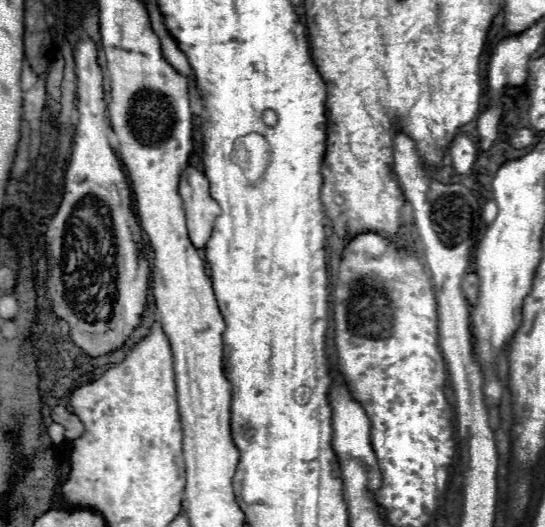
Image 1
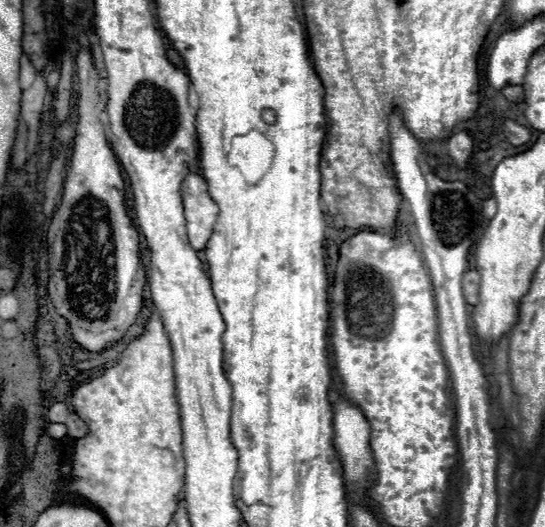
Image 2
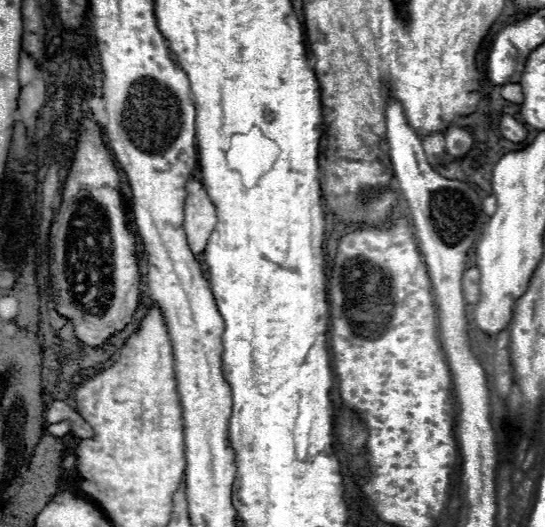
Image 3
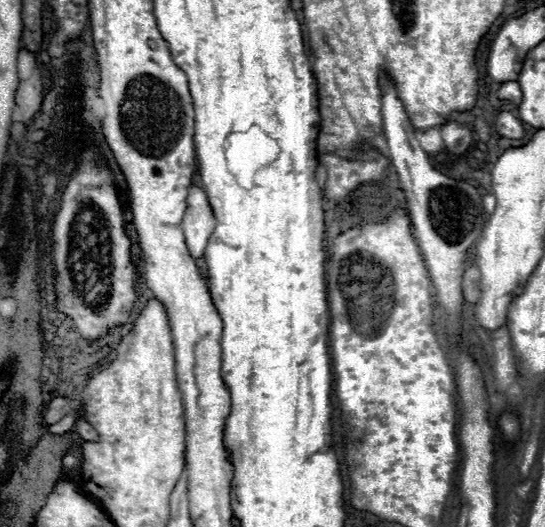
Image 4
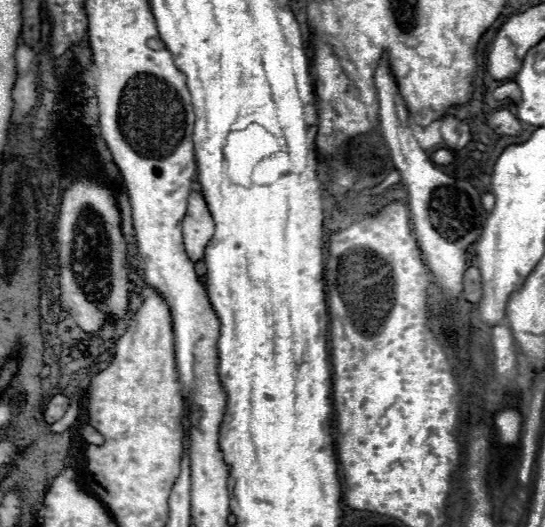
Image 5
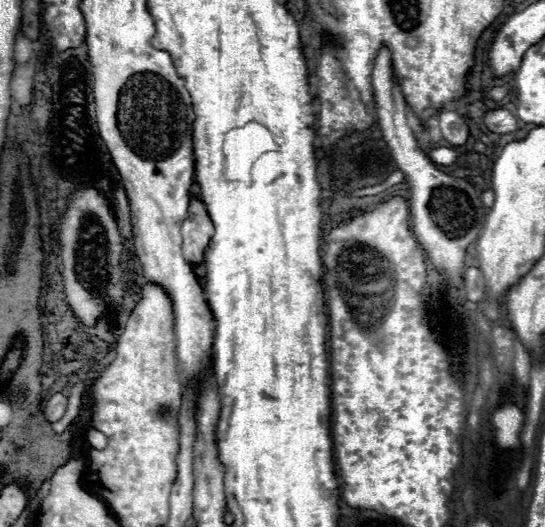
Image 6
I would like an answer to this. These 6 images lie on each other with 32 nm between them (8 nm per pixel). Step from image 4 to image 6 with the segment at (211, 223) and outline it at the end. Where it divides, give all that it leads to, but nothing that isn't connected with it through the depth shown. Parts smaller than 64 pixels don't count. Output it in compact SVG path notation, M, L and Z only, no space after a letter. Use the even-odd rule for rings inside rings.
M196 196L190 198L188 214L182 222L182 252L186 254L186 260L190 264L202 264L204 262L204 250L214 234L214 224L208 216L208 210L204 202Z

